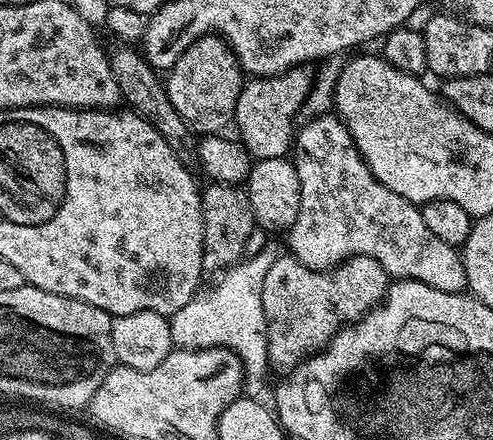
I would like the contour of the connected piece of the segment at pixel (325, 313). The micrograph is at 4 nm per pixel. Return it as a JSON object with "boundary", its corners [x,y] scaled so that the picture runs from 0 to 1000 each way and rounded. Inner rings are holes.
{"boundary":[[[570,580],[540,616],[540,643],[531,643],[531,707],[540,716],[540,761],[544,764],[544,818],[554,832],[598,834],[627,807],[651,795],[671,775],[694,732],[712,711],[736,716],[765,700],[787,661],[791,632],[775,598],[757,584],[724,580],[692,593],[671,611],[631,611],[600,584]]]}

